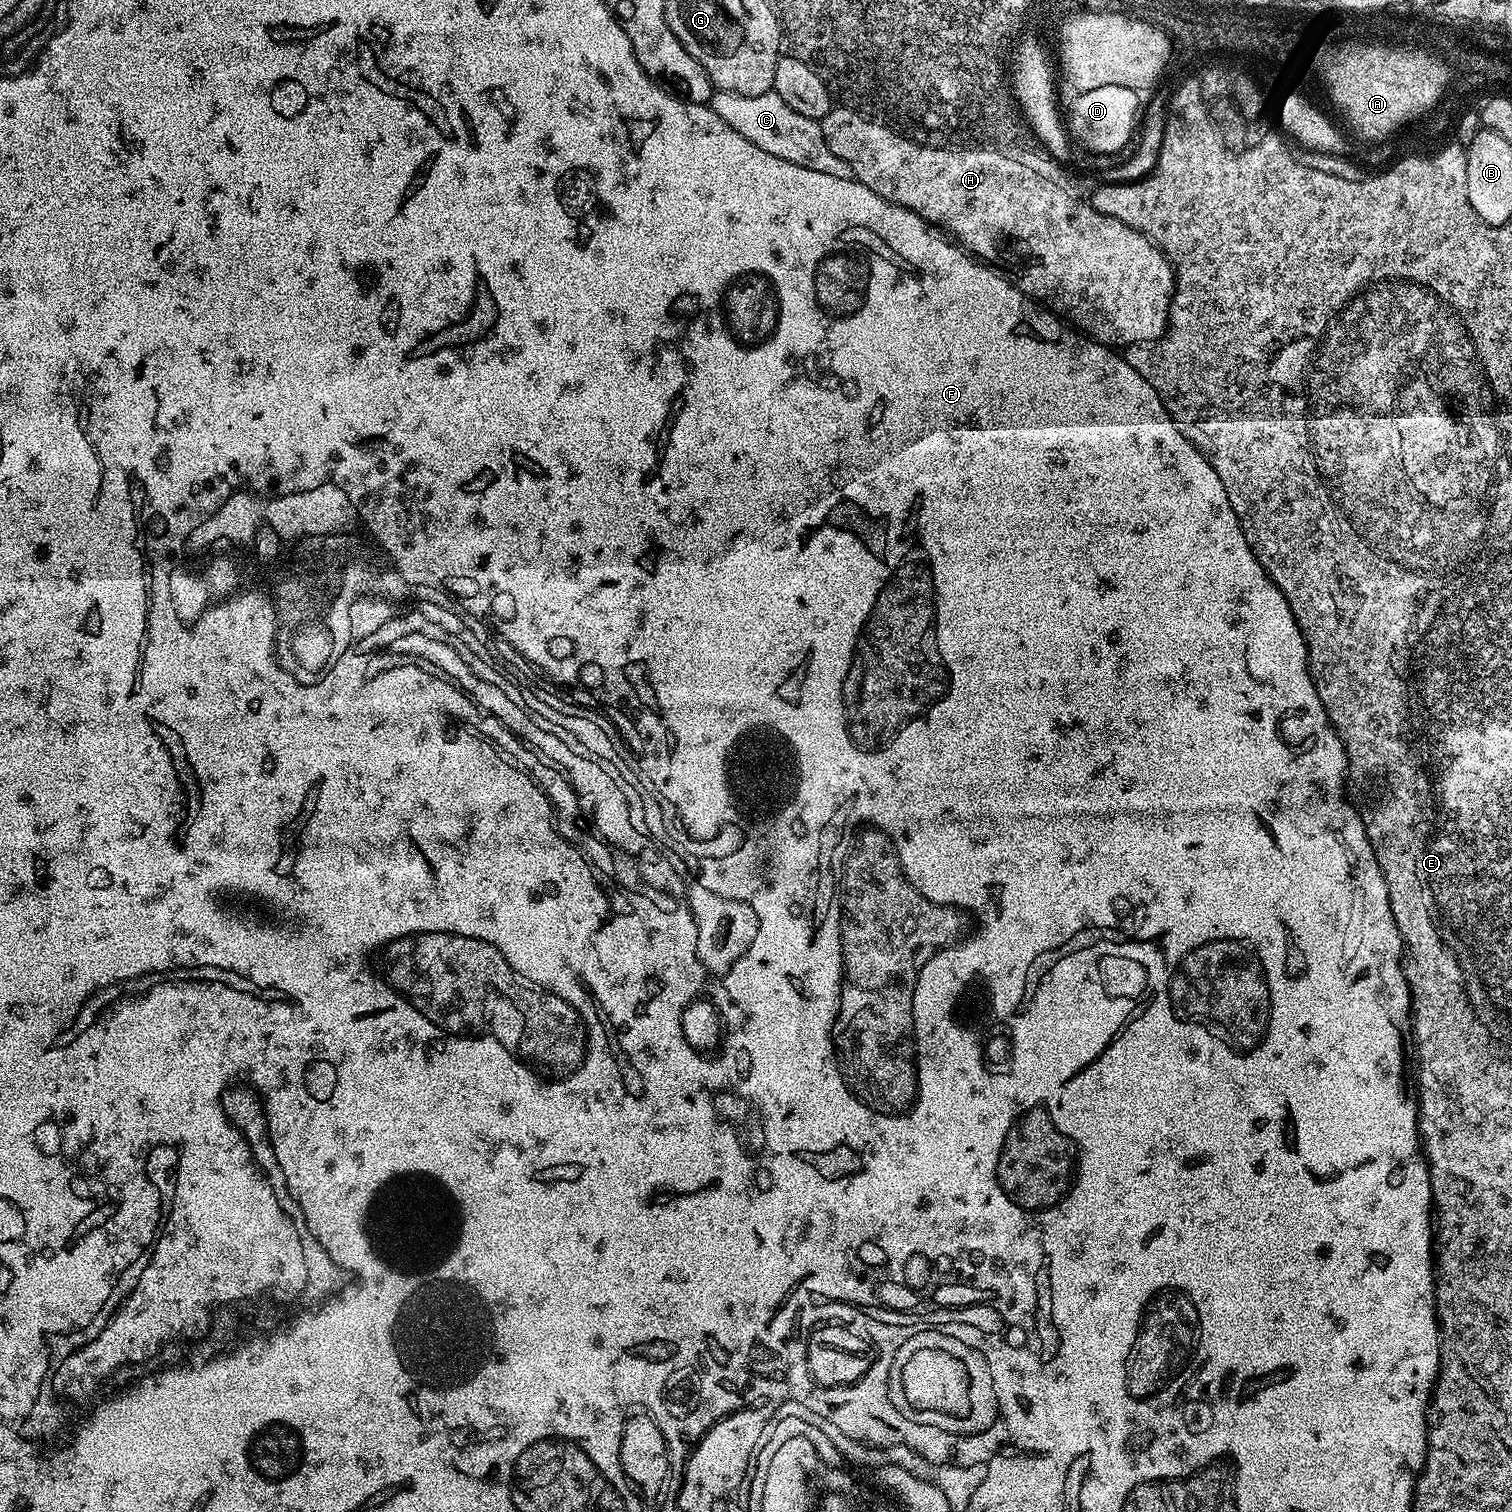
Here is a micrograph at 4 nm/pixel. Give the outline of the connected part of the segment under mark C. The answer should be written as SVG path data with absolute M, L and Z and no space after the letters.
M773 90L766 94L747 96L733 92L713 91L710 106L730 130L738 130L746 142L754 142L754 146L762 146L766 154L774 154L774 158L782 158L786 162L794 162L794 166L806 166L806 170L818 170L822 174L831 174L833 178L853 179L850 166L826 146L826 138L820 129L819 120L806 118L806 114L798 114L798 110L790 110L786 102Z

